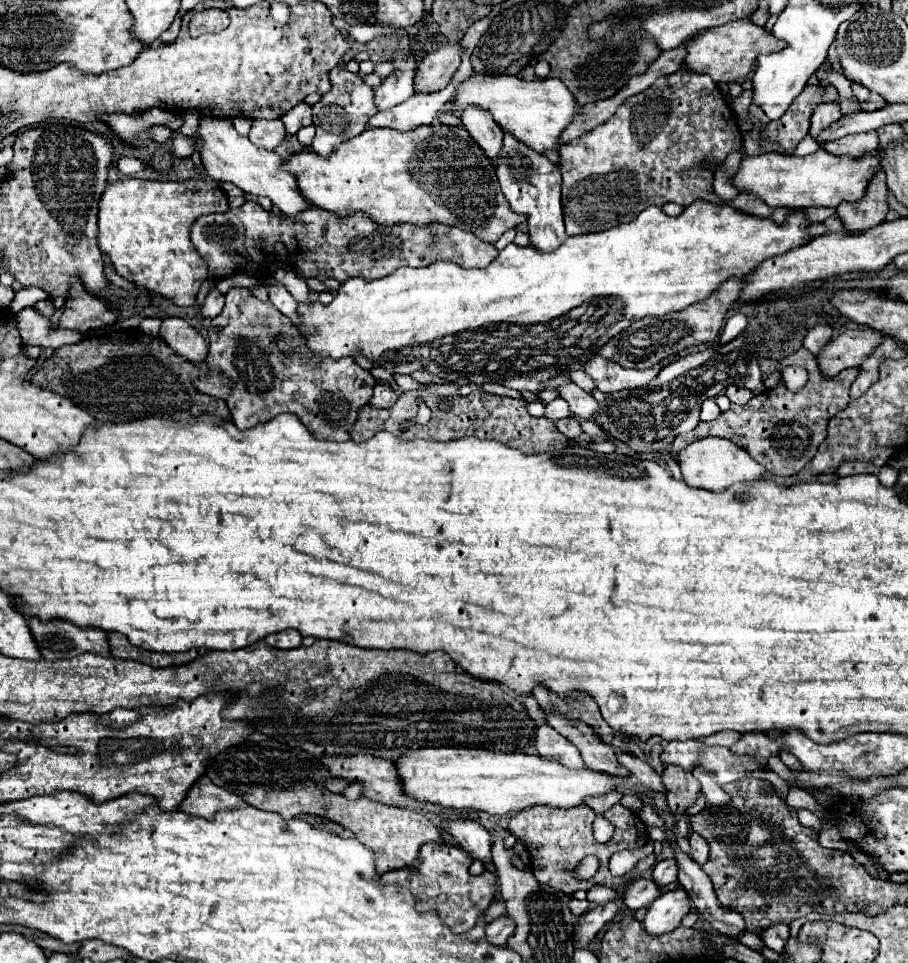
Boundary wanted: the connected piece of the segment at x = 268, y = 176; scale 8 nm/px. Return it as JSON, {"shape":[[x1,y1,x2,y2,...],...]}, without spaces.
{"shape":[[202,117,198,125,198,137,192,137,194,151,200,153,202,165,206,173,214,181,228,181,240,187,248,195,264,195,268,197,284,215,296,215,310,207,310,203,300,195,296,187,296,177,282,169,284,159,268,149,256,147,248,137,242,137,230,119]]}

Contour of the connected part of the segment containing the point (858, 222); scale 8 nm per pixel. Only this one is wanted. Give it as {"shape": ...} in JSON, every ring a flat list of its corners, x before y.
{"shape":[[878,171,868,185,866,197,858,203,840,203,836,213,844,223,844,231,848,233,862,233,862,229,872,229,886,221,888,213,888,189,886,189,886,175]]}

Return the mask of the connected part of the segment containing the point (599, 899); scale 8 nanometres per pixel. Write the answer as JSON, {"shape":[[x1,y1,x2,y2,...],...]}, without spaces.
{"shape":[[598,885,598,887,594,887,592,891,588,891,588,901,602,905,602,903,606,903,606,901,612,901,616,895,618,895,618,893,616,893,614,889]]}

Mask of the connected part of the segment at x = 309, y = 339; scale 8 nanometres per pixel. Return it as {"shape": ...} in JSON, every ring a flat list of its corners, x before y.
{"shape":[[694,201,692,205,684,207,682,215,678,217,670,217,662,211,662,207,648,207,644,209,634,221,626,223,626,225,618,225,612,227,608,231,600,231,600,233,588,233,588,235,576,235,576,237,568,237,556,251,552,253,542,253,534,247,518,247,514,243,506,245,500,255,484,269,464,269,456,263,446,263,446,261,436,261,428,267,420,267,420,269,412,269,412,267,400,267,398,271,376,279,376,281,364,281,360,277,348,279,346,283,340,285,340,289,334,293,334,301,324,307,322,303,300,303,298,311,300,311,300,319,304,323,304,341,308,345,308,349,318,355,318,357,332,357,332,359,340,359,340,357,354,357,354,355,364,355,368,359,372,359,376,363,376,367,386,369,388,373,414,373,418,369,426,369,432,375,444,377,448,381,454,381,458,385,466,385,466,383,498,383,498,385,506,385,510,389,518,389,518,391,532,391,538,393,538,387,542,383,546,383,548,379,556,377,558,373,564,371,576,371,582,369,586,365,586,361,600,351,600,347,612,339,614,335,618,335,620,331,626,329,626,317,632,321,638,321,646,315,650,317,662,317,670,311,682,311,688,305,702,301,706,297,710,297,710,293,714,293,714,289,718,289,718,285,722,285,722,281,726,281,726,277,738,277,740,281,746,281,748,275,768,257,774,255,782,255,794,247,800,247,804,243,808,243,812,237,808,233,808,225,810,221,806,219,802,209,788,209,788,217,782,225,778,225,776,221,770,219,760,219,760,217,750,217,746,213,738,213,738,209,734,209,728,203,706,203,706,201]]}

